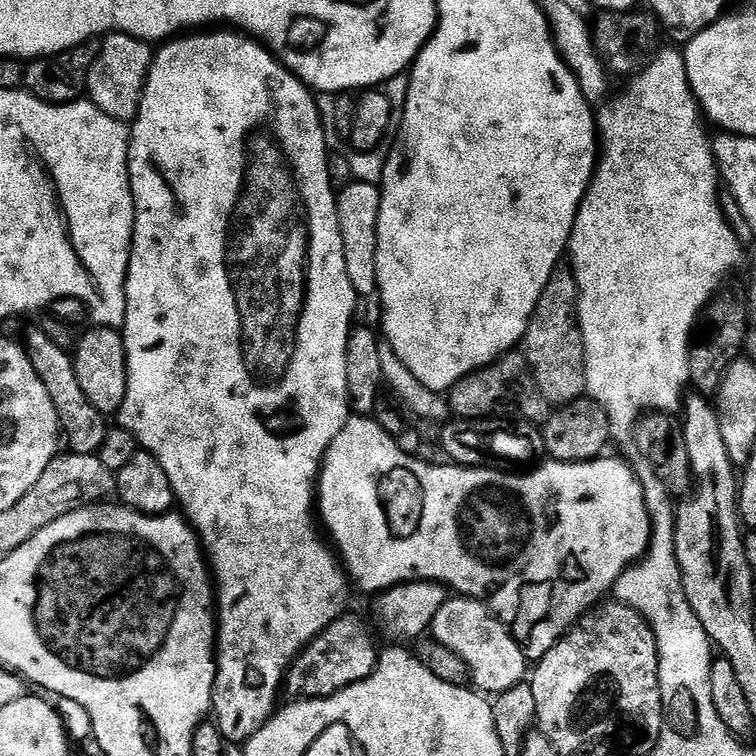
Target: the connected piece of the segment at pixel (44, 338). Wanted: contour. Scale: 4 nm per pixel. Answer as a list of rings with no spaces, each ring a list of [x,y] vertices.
[[[36,326],[26,336],[24,341],[24,349],[27,356],[30,358],[30,364],[34,367],[35,373],[42,379],[42,384],[46,388],[47,394],[50,395],[50,400],[54,404],[55,412],[59,416],[61,431],[64,433],[66,442],[70,444],[69,448],[75,455],[95,455],[99,453],[102,442],[105,441],[106,434],[110,427],[109,421],[105,413],[98,411],[93,403],[90,403],[83,393],[79,385],[76,372],[75,359],[69,354],[65,348],[58,346],[52,339],[49,338],[43,330],[43,327]]]

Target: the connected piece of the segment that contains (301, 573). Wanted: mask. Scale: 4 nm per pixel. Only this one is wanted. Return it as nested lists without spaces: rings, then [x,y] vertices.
[[[200,30],[195,34],[184,34],[179,38],[161,43],[155,49],[152,65],[148,71],[148,81],[144,87],[144,97],[135,120],[130,124],[128,181],[136,203],[136,221],[132,235],[128,277],[126,278],[126,318],[122,329],[128,359],[128,389],[124,405],[119,410],[118,419],[125,430],[134,434],[134,438],[140,443],[143,451],[149,452],[151,456],[156,456],[158,462],[162,462],[162,470],[166,470],[166,478],[170,478],[170,486],[174,486],[177,505],[181,509],[184,507],[183,515],[195,528],[201,545],[206,549],[206,559],[214,577],[215,587],[218,589],[218,651],[216,653],[216,681],[212,687],[212,712],[214,713],[214,723],[220,733],[224,735],[225,741],[236,746],[249,740],[272,717],[272,713],[277,711],[276,695],[280,692],[280,683],[285,683],[288,670],[292,667],[292,661],[304,651],[305,646],[314,637],[321,636],[337,618],[345,615],[347,608],[344,607],[348,604],[348,588],[350,589],[350,577],[342,567],[337,553],[327,543],[324,545],[320,541],[319,534],[316,533],[318,516],[314,511],[314,505],[318,500],[318,477],[324,463],[324,455],[327,454],[328,447],[334,442],[334,438],[338,438],[338,434],[350,419],[350,401],[346,386],[346,342],[354,324],[352,315],[355,314],[356,303],[358,303],[354,286],[350,286],[350,274],[346,274],[346,254],[342,246],[342,230],[338,226],[338,210],[336,209],[338,192],[330,182],[330,170],[328,169],[330,147],[328,148],[328,140],[324,137],[324,120],[320,117],[320,108],[316,105],[315,98],[317,99],[313,89],[302,83],[290,69],[284,67],[263,44],[255,39],[236,30]]]

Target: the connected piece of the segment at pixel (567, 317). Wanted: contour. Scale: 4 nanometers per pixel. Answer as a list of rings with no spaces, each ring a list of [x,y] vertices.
[[[571,267],[556,268],[550,282],[546,282],[546,290],[542,290],[542,298],[538,298],[538,306],[522,341],[523,355],[528,358],[528,371],[538,390],[542,390],[542,394],[554,406],[572,404],[581,399],[588,386],[584,339],[580,333],[578,315],[579,302],[580,291]]]

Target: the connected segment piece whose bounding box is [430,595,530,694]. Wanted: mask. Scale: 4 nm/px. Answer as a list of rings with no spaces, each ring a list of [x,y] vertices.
[[[461,595],[449,598],[438,610],[438,614],[434,615],[430,636],[431,639],[442,642],[442,646],[450,646],[450,650],[454,650],[454,654],[458,654],[462,662],[466,662],[472,675],[472,684],[481,693],[505,692],[525,683],[529,675],[529,661],[509,625],[496,619],[483,600],[473,600]]]

